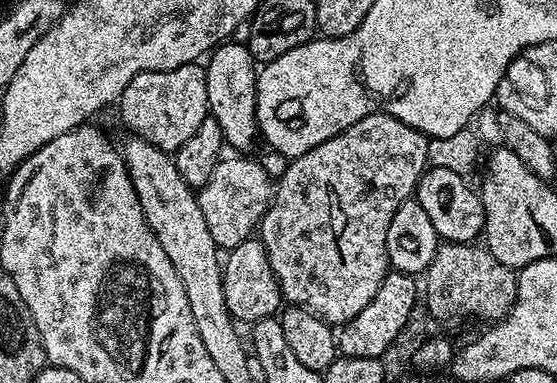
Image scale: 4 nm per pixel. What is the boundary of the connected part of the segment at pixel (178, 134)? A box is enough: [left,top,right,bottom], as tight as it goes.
[117,62,209,153]

